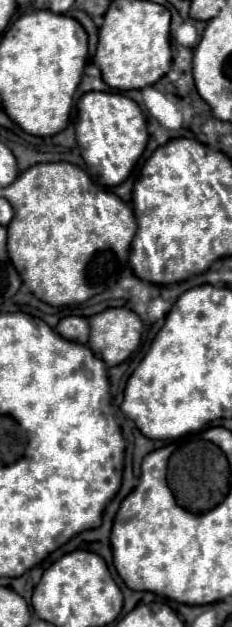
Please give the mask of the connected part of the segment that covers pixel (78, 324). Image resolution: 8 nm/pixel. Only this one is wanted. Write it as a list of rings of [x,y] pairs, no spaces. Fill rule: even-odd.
[[[70,315],[70,317],[64,317],[58,325],[56,325],[56,333],[58,335],[64,335],[64,339],[68,341],[74,341],[74,343],[88,343],[88,319],[84,317],[76,317],[76,315]]]

